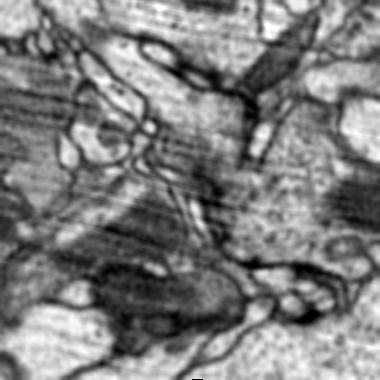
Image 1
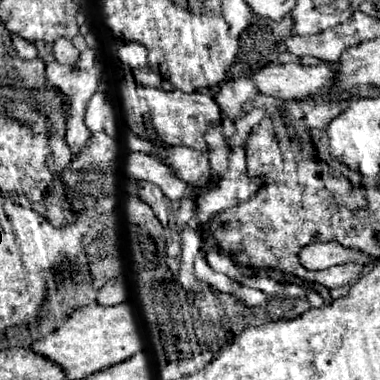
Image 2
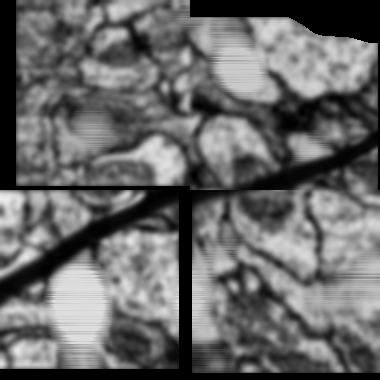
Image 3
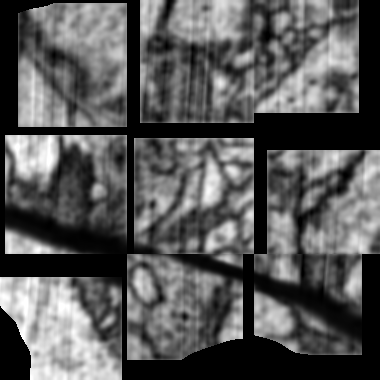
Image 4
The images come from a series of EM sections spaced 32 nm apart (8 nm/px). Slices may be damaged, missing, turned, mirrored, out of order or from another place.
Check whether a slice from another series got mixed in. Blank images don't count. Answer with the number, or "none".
3

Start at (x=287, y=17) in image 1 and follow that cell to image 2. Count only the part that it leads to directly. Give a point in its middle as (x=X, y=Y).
(x=236, y=11)

